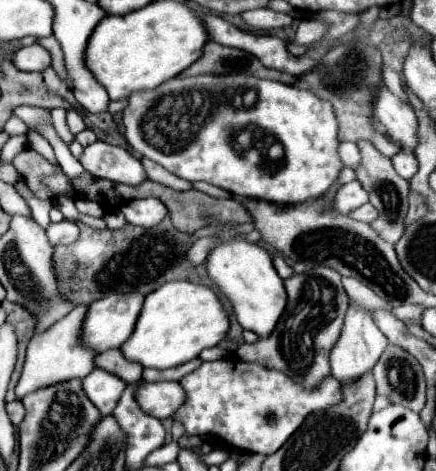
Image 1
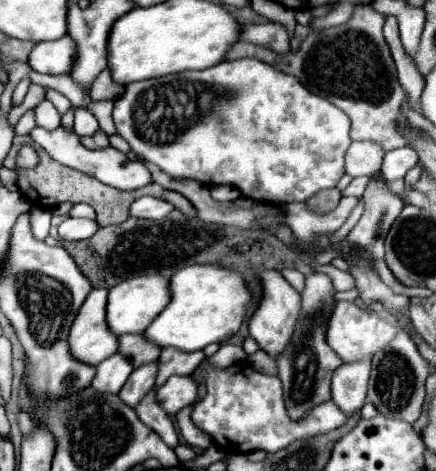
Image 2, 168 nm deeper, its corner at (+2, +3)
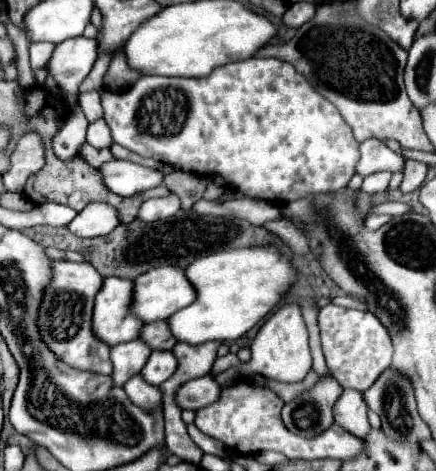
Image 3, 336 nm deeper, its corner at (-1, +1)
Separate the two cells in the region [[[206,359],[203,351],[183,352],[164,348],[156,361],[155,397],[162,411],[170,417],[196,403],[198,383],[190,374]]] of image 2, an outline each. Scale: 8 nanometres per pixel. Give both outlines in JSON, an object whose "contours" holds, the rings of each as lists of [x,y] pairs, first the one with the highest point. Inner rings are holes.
{"contours":[[[[174,348],[162,349],[156,361],[156,387],[165,384],[170,376],[190,376],[203,359],[206,359],[203,351],[183,352]]],[[[170,376],[165,384],[155,388],[157,403],[170,417],[176,416],[181,409],[196,403],[198,385],[190,376]]]]}

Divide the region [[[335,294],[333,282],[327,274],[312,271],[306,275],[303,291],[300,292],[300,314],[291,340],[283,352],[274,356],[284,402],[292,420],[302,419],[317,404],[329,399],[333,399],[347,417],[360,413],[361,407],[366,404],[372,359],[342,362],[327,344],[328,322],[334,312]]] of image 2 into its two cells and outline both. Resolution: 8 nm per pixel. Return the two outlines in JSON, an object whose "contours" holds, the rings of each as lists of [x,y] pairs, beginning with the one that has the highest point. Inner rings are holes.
{"contours":[[[[312,271],[306,275],[303,291],[300,292],[300,314],[291,340],[283,352],[274,356],[284,402],[292,420],[302,419],[317,404],[331,399],[332,372],[342,363],[340,356],[327,344],[326,337],[328,322],[335,308],[335,294],[333,282],[327,274]]],[[[372,359],[342,362],[332,372],[331,399],[347,417],[360,413],[366,404],[367,380],[370,379]]]]}

